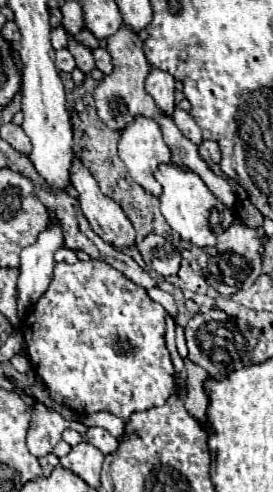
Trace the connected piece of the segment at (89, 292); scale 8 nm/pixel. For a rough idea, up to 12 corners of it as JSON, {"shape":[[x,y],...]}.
{"shape":[[104,260],[22,320],[50,398],[128,420],[174,392],[166,310]]}

